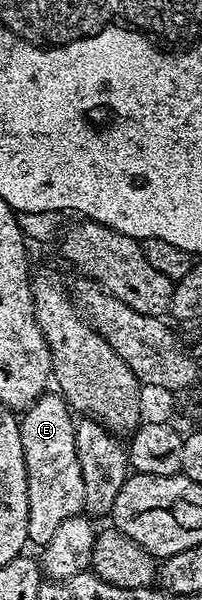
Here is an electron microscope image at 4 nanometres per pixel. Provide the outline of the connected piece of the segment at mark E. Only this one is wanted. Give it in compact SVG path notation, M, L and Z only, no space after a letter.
M47 392L21 411L18 427L28 476L28 539L41 548L52 540L64 520L79 517L86 508L74 435L76 418L61 393Z

